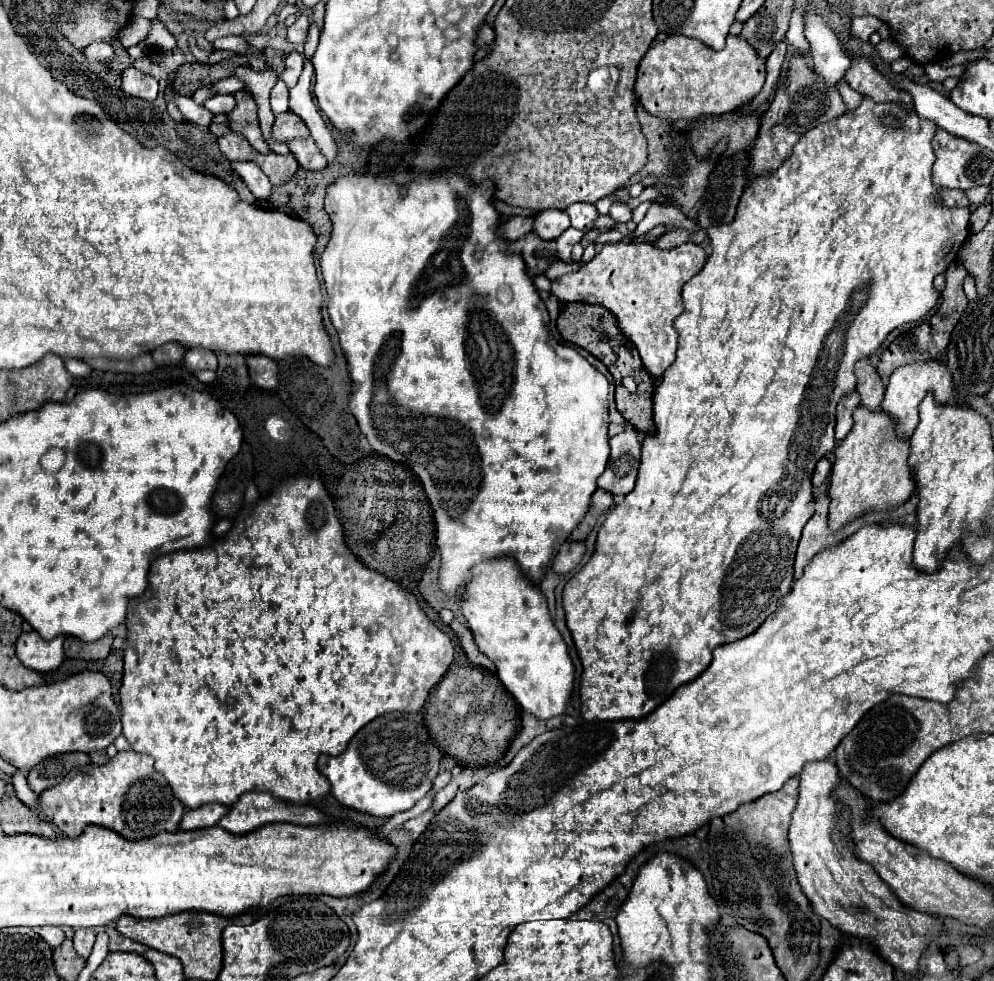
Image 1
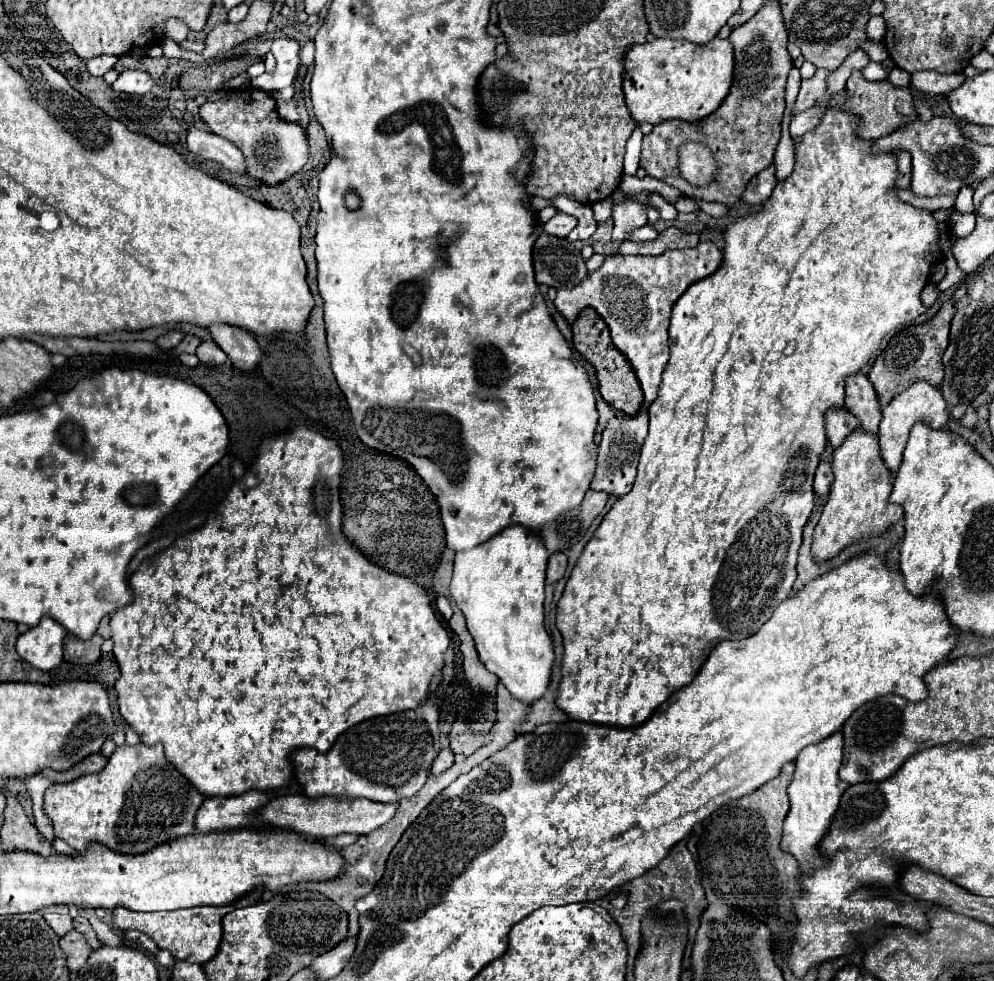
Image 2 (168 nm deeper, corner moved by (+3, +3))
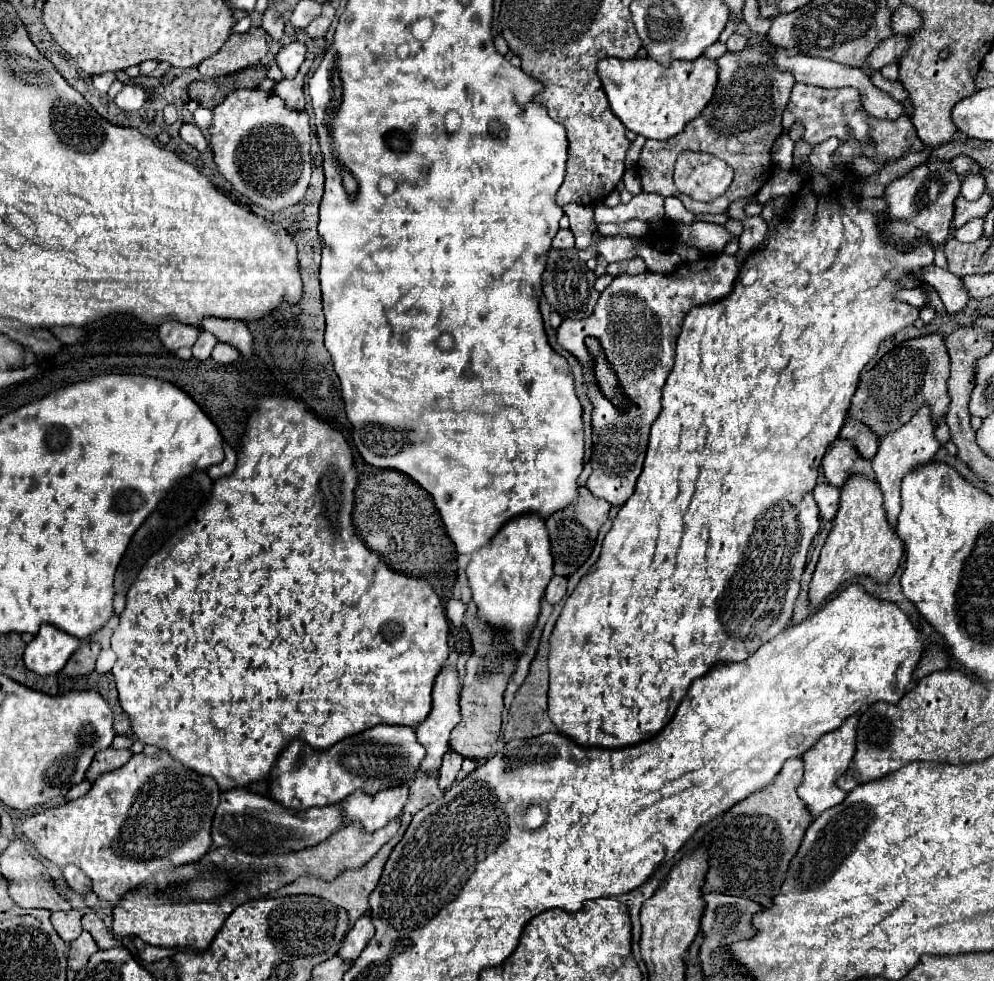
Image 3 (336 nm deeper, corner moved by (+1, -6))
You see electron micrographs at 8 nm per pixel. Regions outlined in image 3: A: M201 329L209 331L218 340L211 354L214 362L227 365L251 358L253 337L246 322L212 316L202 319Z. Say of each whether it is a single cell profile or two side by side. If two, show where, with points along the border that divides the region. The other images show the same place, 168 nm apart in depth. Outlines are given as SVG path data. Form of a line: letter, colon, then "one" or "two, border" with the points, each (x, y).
A: two, border (218, 342), (227, 342), (233, 345), (242, 358)

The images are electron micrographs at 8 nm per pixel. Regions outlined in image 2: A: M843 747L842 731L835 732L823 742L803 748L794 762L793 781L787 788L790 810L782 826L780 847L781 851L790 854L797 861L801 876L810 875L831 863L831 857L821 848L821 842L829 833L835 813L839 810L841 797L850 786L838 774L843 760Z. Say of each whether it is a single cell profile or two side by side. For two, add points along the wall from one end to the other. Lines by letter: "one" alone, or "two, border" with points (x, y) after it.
A: one

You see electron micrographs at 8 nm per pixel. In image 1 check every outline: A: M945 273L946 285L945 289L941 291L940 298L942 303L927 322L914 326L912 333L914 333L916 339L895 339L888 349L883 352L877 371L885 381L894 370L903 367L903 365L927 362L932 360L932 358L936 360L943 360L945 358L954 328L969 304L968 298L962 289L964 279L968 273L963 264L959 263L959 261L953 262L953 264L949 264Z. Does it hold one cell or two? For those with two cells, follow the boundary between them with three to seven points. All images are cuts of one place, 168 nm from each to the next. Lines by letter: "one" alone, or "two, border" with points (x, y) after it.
A: one

